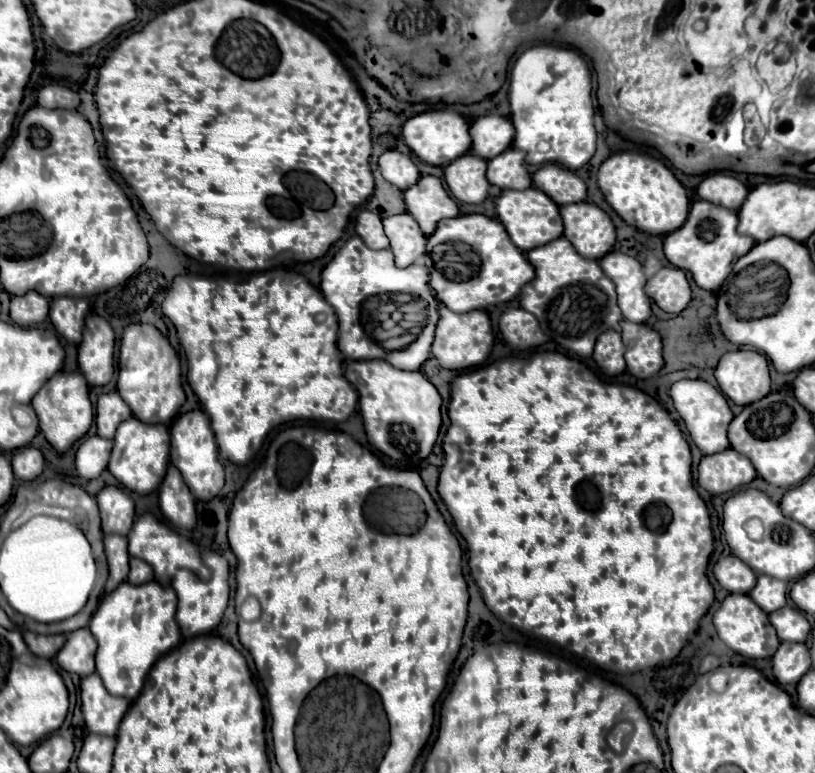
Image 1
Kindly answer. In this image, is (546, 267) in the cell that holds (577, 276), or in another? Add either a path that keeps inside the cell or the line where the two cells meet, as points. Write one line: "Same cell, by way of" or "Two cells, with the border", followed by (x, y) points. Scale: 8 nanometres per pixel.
Same cell, by way of (570, 267)

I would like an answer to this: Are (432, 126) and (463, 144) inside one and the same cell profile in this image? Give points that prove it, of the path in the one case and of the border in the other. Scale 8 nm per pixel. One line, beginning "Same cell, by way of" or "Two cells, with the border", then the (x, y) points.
Same cell, by way of (443, 141)

